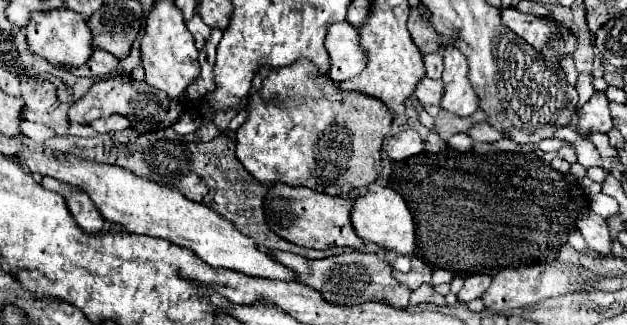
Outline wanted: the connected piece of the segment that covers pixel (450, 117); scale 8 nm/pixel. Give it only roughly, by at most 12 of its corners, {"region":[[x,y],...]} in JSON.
{"region":[[442,110],[434,118],[434,130],[448,140],[484,122],[486,114],[478,110],[470,118]]}

